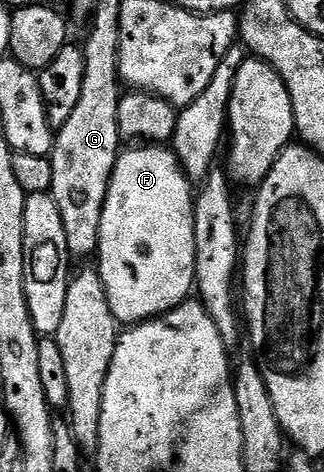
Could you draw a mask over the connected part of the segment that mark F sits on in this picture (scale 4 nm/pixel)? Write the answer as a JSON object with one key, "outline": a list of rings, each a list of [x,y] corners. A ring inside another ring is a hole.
{"outline":[[[135,145],[132,151],[124,150],[119,160],[115,162],[115,172],[111,175],[111,184],[105,197],[105,205],[101,213],[101,229],[99,230],[99,249],[97,252],[97,270],[101,281],[105,285],[105,297],[109,303],[109,309],[113,313],[115,322],[120,325],[134,325],[143,323],[146,319],[155,319],[166,311],[180,307],[188,302],[195,286],[195,246],[193,245],[193,209],[195,200],[193,198],[193,185],[183,172],[182,165],[171,149],[163,145]]]}

